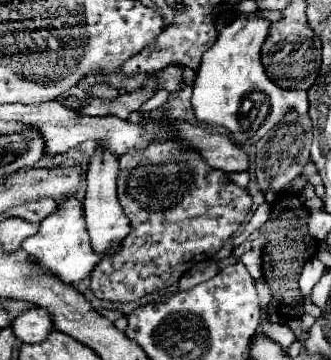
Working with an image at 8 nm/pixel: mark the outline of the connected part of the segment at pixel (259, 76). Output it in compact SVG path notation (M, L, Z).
M238 17L226 25L216 43L202 55L200 69L192 87L192 109L200 123L210 127L224 127L230 131L236 145L254 145L264 137L286 113L292 109L306 115L309 101L302 89L280 89L264 73L258 59L262 39L268 35L270 21L258 17Z

